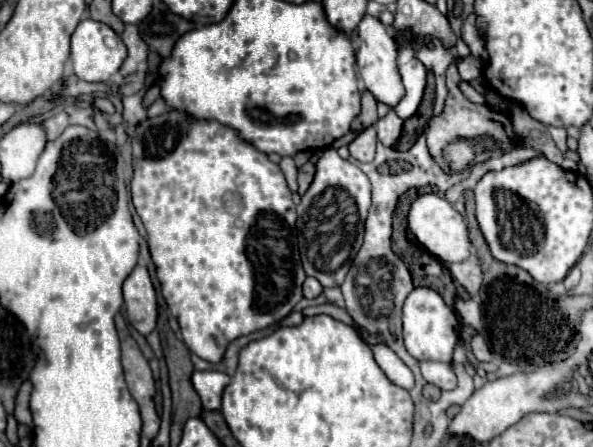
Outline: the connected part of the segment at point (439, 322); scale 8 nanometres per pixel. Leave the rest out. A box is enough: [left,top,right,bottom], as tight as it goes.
[403,287,459,363]

